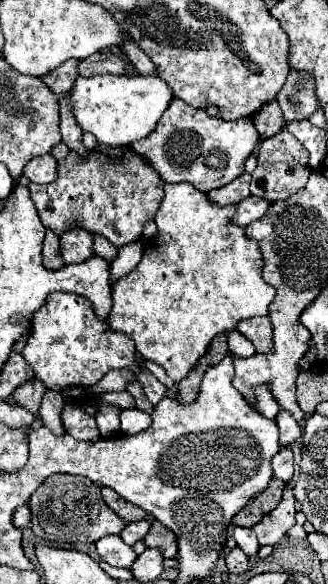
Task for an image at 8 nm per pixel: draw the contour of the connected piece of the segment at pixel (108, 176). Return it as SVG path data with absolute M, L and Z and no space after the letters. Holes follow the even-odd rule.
M97 145L87 159L79 159L75 151L59 161L59 177L49 185L29 185L31 199L39 211L41 223L53 233L61 235L71 227L83 227L89 233L107 237L115 247L123 247L141 239L143 227L155 217L159 201L163 199L161 177L135 155L129 147ZM81 221L81 223L77 223Z

